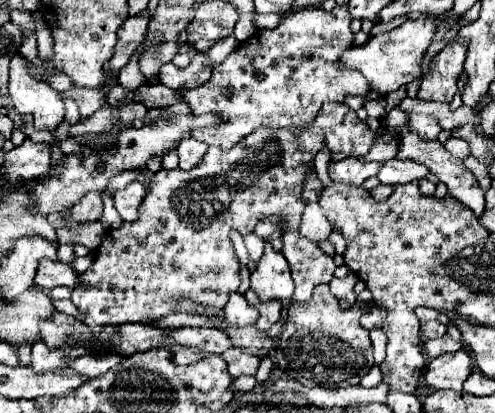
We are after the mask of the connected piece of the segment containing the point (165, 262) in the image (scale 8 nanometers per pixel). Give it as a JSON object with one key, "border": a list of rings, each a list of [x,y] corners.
{"border":[[[325,104],[317,114],[317,120],[311,126],[307,126],[301,132],[301,136],[295,136],[285,128],[259,128],[231,150],[211,146],[205,160],[193,170],[183,172],[181,168],[175,168],[153,174],[147,188],[147,196],[139,208],[139,220],[125,222],[119,230],[109,230],[103,236],[103,242],[95,252],[93,266],[81,276],[81,284],[73,288],[71,302],[77,310],[81,310],[83,322],[91,328],[157,320],[161,316],[167,316],[169,310],[175,308],[175,300],[179,298],[189,298],[207,308],[223,308],[229,296],[237,292],[241,282],[239,260],[229,236],[231,228],[237,228],[243,236],[247,236],[253,232],[259,220],[273,214],[283,216],[287,220],[287,232],[283,234],[283,254],[291,264],[291,274],[295,282],[295,292],[291,300],[311,300],[315,286],[331,282],[335,262],[333,258],[323,254],[315,242],[299,234],[301,214],[305,210],[305,204],[301,202],[301,190],[307,176],[307,166],[321,150],[321,146],[327,146],[331,150],[331,160],[341,160],[349,156],[367,154],[367,150],[373,146],[373,138],[375,132],[369,130],[367,122],[357,118],[355,110],[351,110],[345,104]]]}

